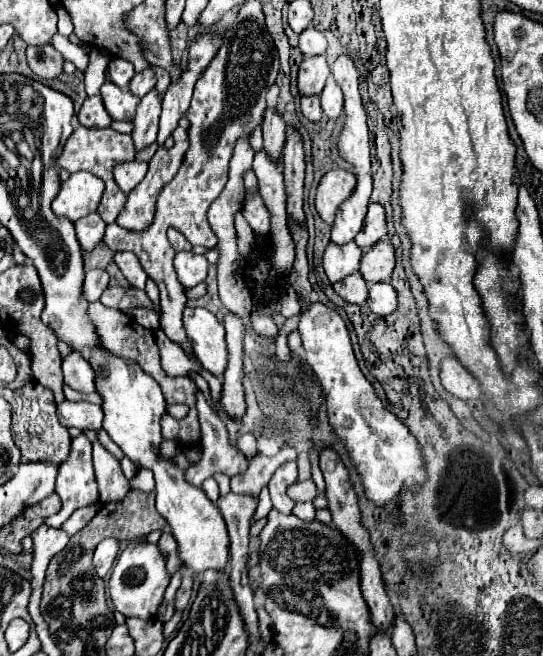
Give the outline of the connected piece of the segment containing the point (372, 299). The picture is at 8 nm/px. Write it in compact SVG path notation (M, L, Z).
M382 281L376 285L370 285L370 293L368 293L368 301L366 305L380 317L392 315L398 307L398 299L396 299L396 291L390 283Z

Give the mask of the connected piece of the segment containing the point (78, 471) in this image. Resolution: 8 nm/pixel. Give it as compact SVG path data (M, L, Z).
M84 433L72 439L70 457L58 471L56 493L62 501L62 509L46 519L46 523L52 527L62 527L62 523L76 509L88 507L92 505L92 499L98 499L98 483L92 467L92 443Z

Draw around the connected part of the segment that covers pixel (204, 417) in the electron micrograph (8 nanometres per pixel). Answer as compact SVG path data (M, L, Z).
M200 389L196 391L196 407L198 407L198 417L200 417L202 459L198 465L188 467L186 479L192 485L202 485L202 481L212 477L216 471L226 473L228 477L234 477L246 471L250 461L244 457L244 453L238 447L230 445L228 429L224 421L220 421L218 415L208 407Z

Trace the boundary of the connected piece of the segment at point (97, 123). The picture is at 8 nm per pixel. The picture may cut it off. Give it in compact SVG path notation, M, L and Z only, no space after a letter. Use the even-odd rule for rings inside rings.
M88 97L78 113L78 121L84 127L92 127L92 129L104 129L104 127L110 127L112 123L110 115L102 105L102 97Z

